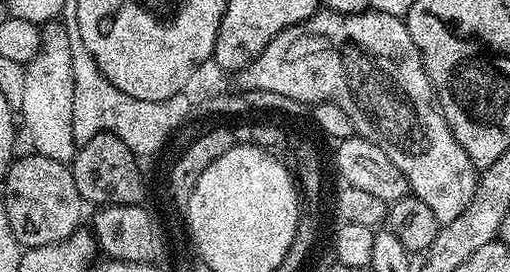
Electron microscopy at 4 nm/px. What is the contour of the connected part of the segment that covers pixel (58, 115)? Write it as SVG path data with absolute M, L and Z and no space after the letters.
M54 42L41 47L32 61L25 63L20 82L20 120L35 153L57 162L71 163L78 144L72 136L72 64L69 43Z

